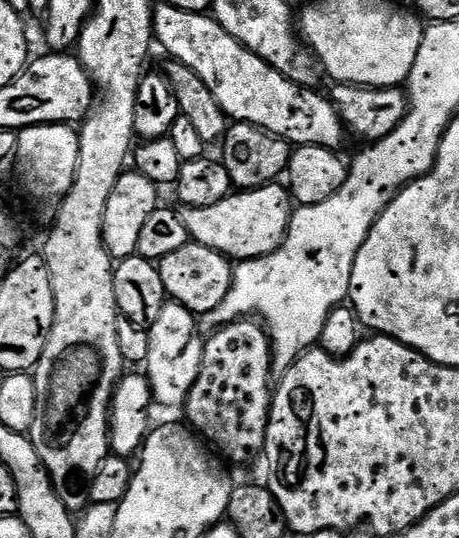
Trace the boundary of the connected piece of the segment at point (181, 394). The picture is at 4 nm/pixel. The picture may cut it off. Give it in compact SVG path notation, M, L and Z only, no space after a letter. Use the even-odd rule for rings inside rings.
M168 300L161 311L161 315L157 315L157 319L151 322L147 329L149 355L145 362L145 376L151 385L151 396L156 406L164 405L167 409L175 409L178 405L179 408L186 406L187 396L193 391L193 385L197 383L197 379L201 375L205 337L204 334L199 334L199 329L201 330L201 325L196 314L191 313L184 305L179 305L173 300Z

